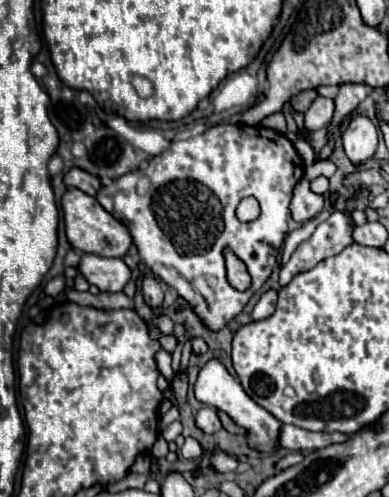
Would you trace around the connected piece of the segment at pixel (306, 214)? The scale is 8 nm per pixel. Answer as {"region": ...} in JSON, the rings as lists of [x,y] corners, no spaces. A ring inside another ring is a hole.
{"region":[[[307,179],[299,181],[291,199],[291,217],[297,223],[305,223],[311,217],[315,217],[323,209],[325,197],[311,191],[311,185]]]}

